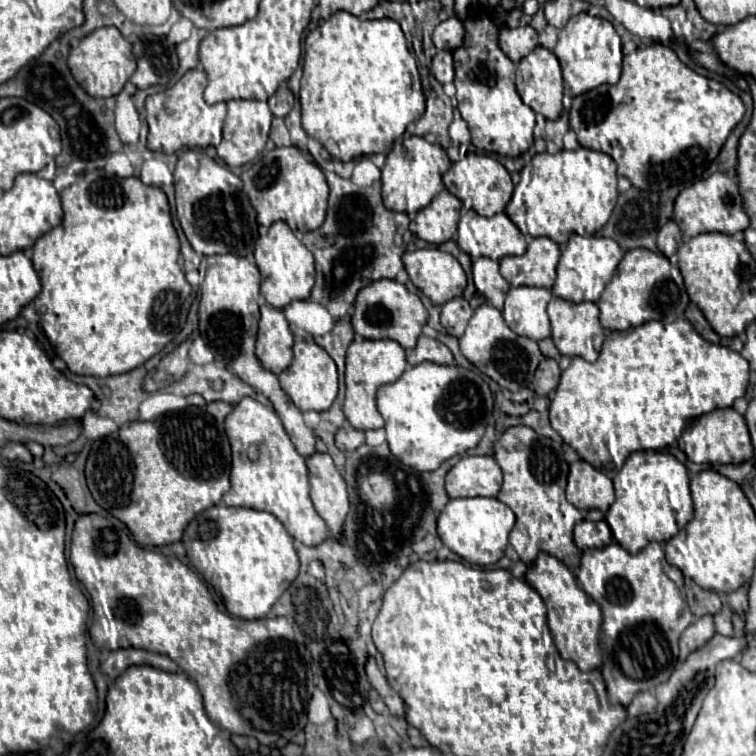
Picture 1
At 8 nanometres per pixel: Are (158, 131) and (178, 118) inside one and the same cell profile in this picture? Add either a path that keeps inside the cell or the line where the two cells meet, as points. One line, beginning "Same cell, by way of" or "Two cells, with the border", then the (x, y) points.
Same cell, by way of (170, 126)

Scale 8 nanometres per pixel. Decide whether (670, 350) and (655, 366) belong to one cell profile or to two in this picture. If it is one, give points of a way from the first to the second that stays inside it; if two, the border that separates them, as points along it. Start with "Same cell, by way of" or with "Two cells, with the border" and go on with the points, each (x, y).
Same cell, by way of (664, 359)

